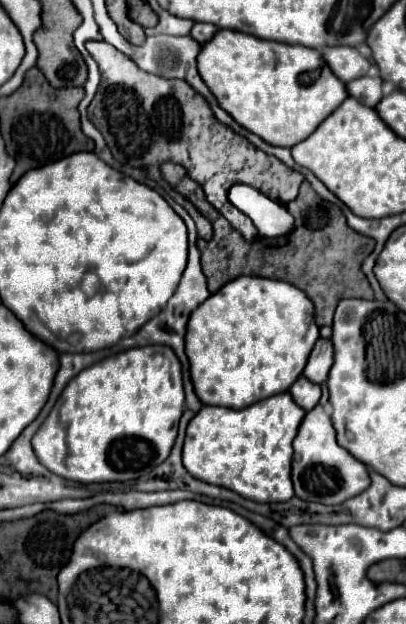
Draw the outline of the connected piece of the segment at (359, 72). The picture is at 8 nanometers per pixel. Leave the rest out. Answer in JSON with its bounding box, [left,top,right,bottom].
[323,46,373,82]

